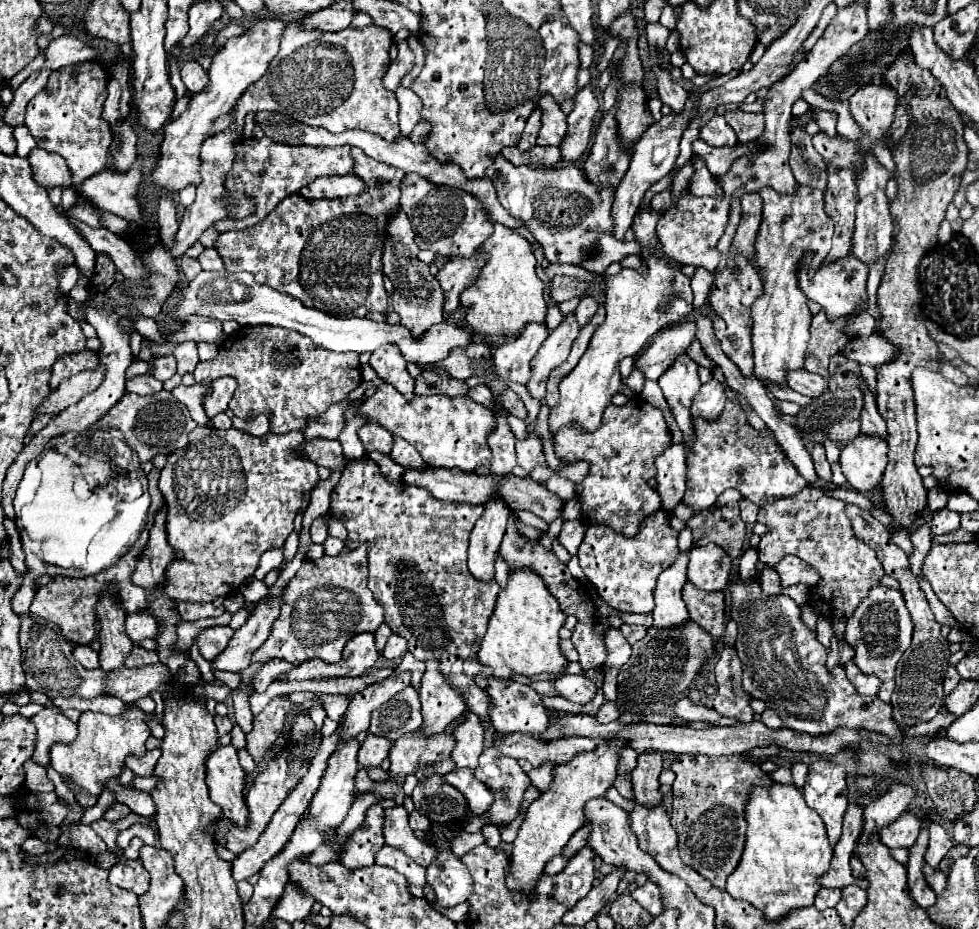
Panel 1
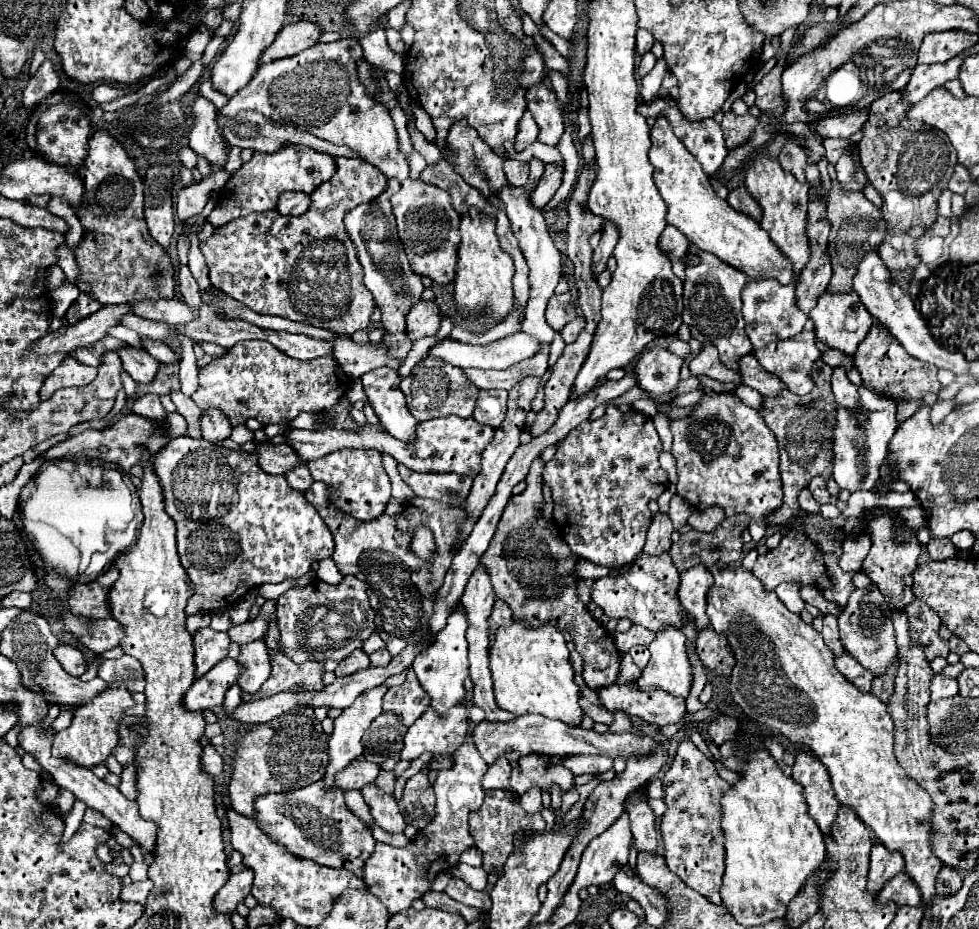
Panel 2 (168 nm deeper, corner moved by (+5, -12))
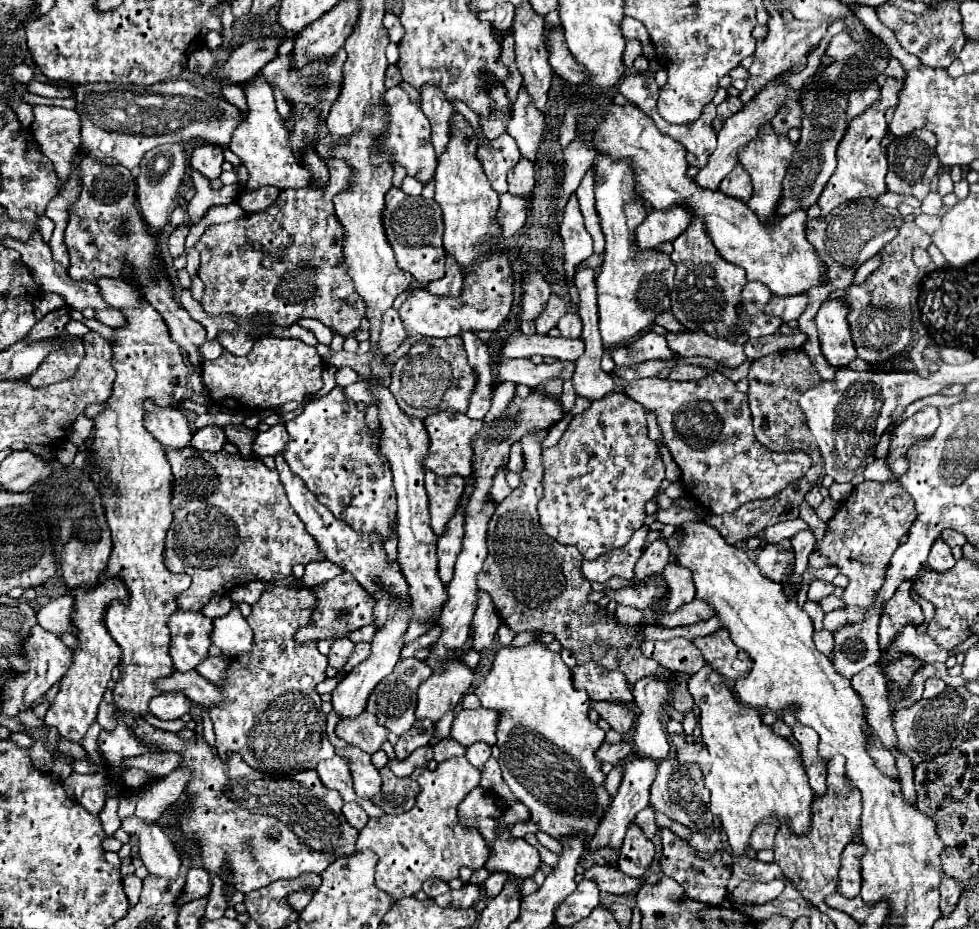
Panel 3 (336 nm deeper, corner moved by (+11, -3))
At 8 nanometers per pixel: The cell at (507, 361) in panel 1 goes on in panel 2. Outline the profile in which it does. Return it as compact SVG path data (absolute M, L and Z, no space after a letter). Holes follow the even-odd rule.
M532 159L530 161L530 181L524 185L524 187L508 186L504 187L498 196L503 203L507 217L512 223L512 231L520 243L520 249L526 257L526 263L530 267L530 297L528 297L528 303L526 303L526 309L524 309L524 323L522 323L522 331L536 337L540 343L550 343L552 337L554 337L554 329L546 323L546 317L544 317L544 311L546 311L546 303L548 299L554 295L554 287L558 285L558 279L560 279L560 251L554 247L554 241L546 229L546 221L544 221L544 215L542 215L542 209L534 207L532 205L532 191L534 187L538 185L540 177L544 173L544 163L538 161L538 159Z

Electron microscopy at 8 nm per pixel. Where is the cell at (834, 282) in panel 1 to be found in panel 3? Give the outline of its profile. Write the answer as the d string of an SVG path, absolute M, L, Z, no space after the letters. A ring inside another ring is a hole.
M840 298L826 300L816 314L822 354L828 360L828 364L836 368L844 368L856 358L846 316L848 310L844 308L844 302Z

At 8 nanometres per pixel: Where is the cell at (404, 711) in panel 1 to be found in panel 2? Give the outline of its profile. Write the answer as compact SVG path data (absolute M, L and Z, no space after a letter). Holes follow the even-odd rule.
M390 711L380 713L372 721L370 729L366 729L362 739L366 761L374 761L380 765L388 757L398 755L404 745L406 729L408 727L400 721L396 713L390 713Z

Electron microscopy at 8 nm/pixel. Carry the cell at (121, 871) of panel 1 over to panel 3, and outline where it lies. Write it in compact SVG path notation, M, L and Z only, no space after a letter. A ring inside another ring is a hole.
M134 874L126 876L126 880L124 880L124 892L126 892L126 896L128 896L128 902L130 902L130 904L136 904L136 902L138 902L140 890L142 890L142 882L140 882Z

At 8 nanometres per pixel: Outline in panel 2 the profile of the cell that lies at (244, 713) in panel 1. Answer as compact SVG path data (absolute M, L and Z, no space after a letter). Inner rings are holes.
M232 685L228 691L226 691L226 697L224 697L224 709L238 709L238 705L242 703L242 689L238 685Z

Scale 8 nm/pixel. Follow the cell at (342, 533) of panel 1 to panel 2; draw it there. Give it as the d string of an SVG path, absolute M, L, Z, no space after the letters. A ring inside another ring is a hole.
M176 437L154 457L154 471L164 491L164 509L176 521L176 541L180 563L190 575L194 595L188 599L186 615L226 609L244 597L250 589L264 583L280 583L290 577L302 577L314 561L322 561L334 551L334 537L322 521L304 491L288 485L284 475L264 473L256 453L226 451L210 441Z

